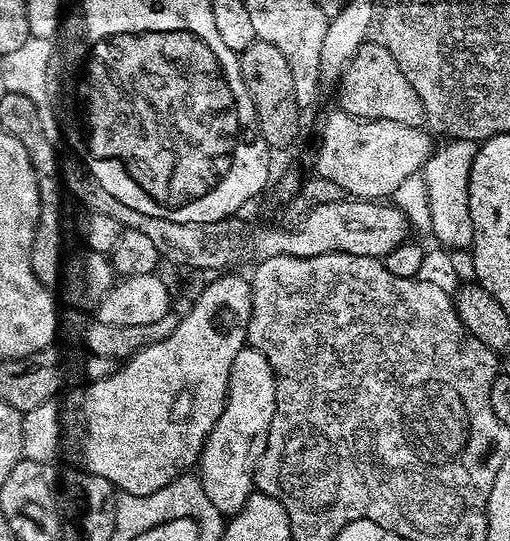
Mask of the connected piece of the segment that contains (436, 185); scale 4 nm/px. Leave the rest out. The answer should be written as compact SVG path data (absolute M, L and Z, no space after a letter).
M457 139L434 149L423 164L421 175L429 195L431 234L442 247L449 250L470 249L473 240L473 222L469 211L468 178L476 157L478 141Z

